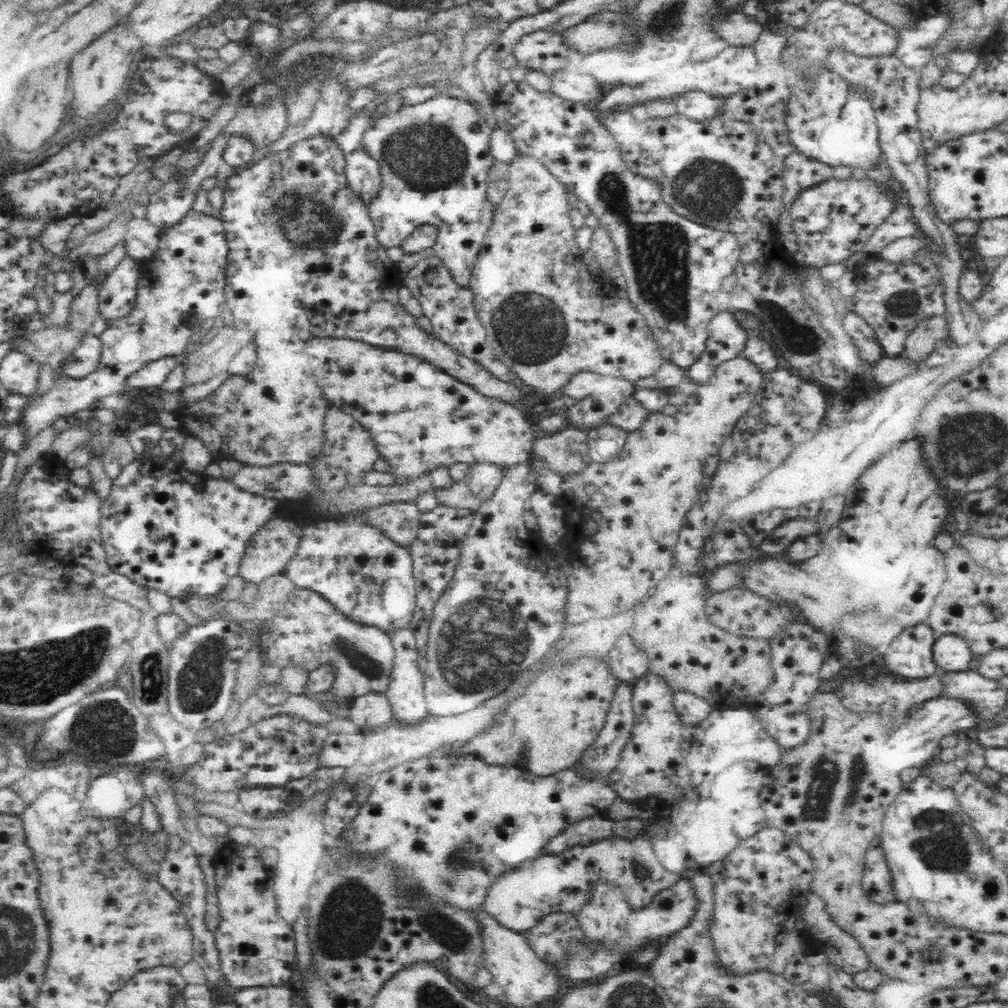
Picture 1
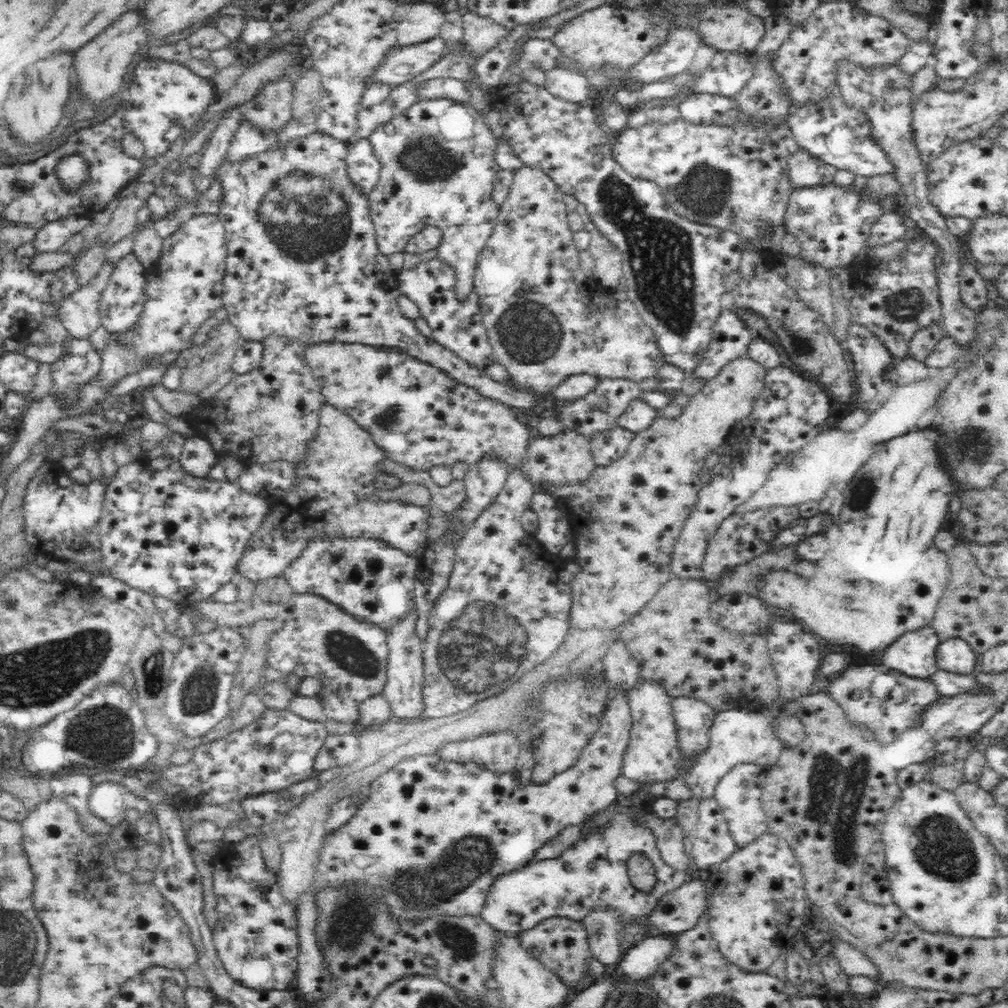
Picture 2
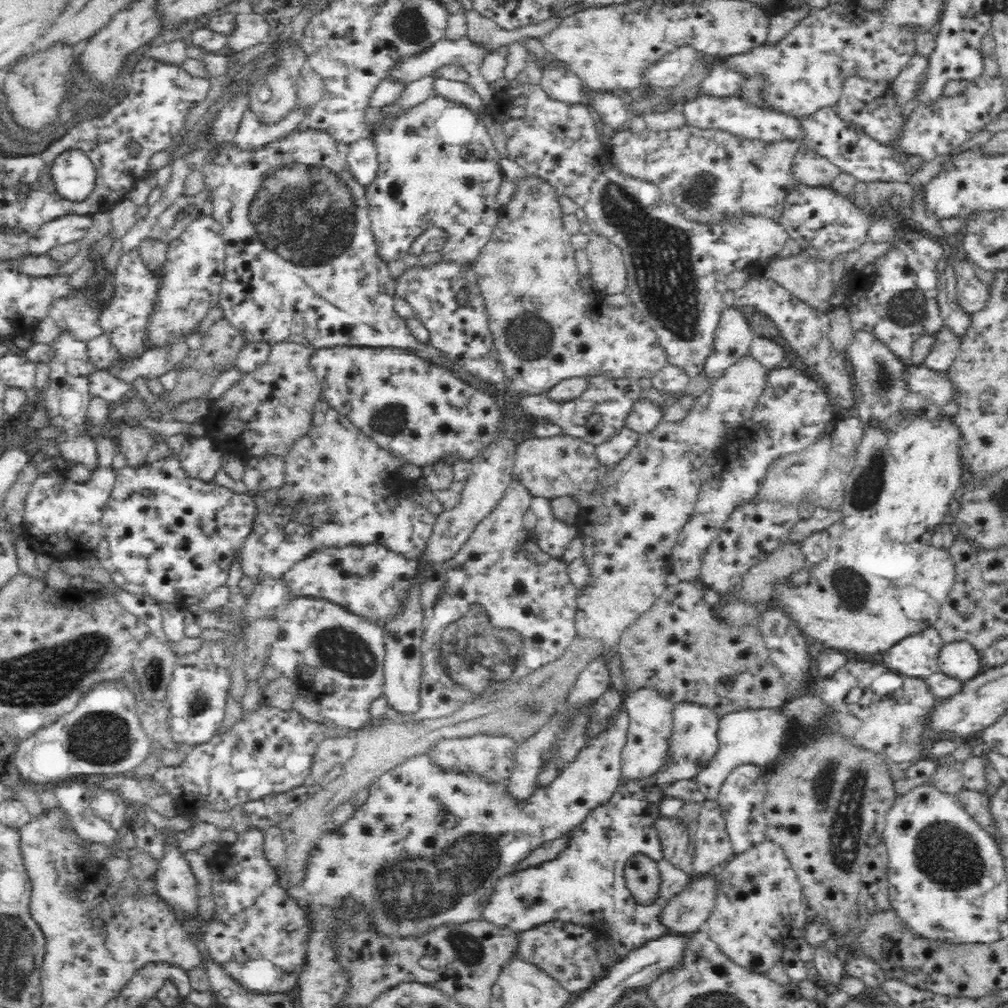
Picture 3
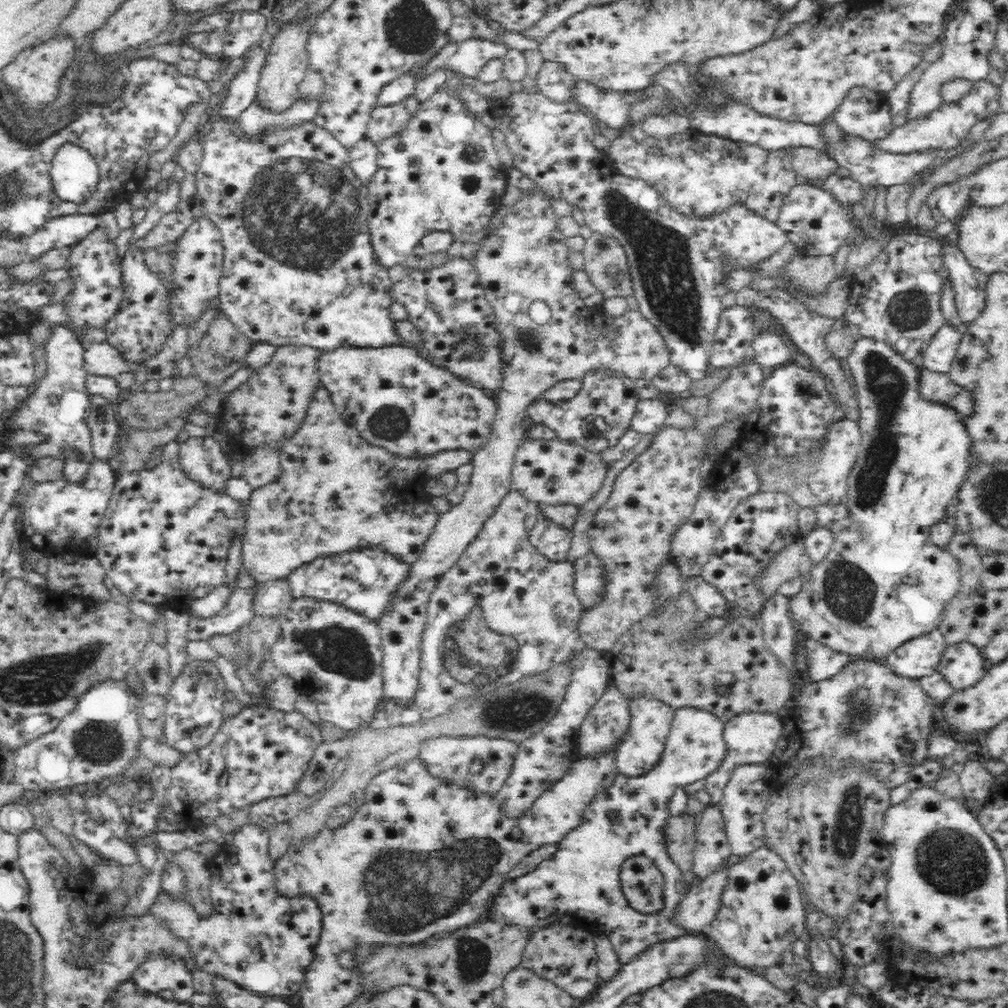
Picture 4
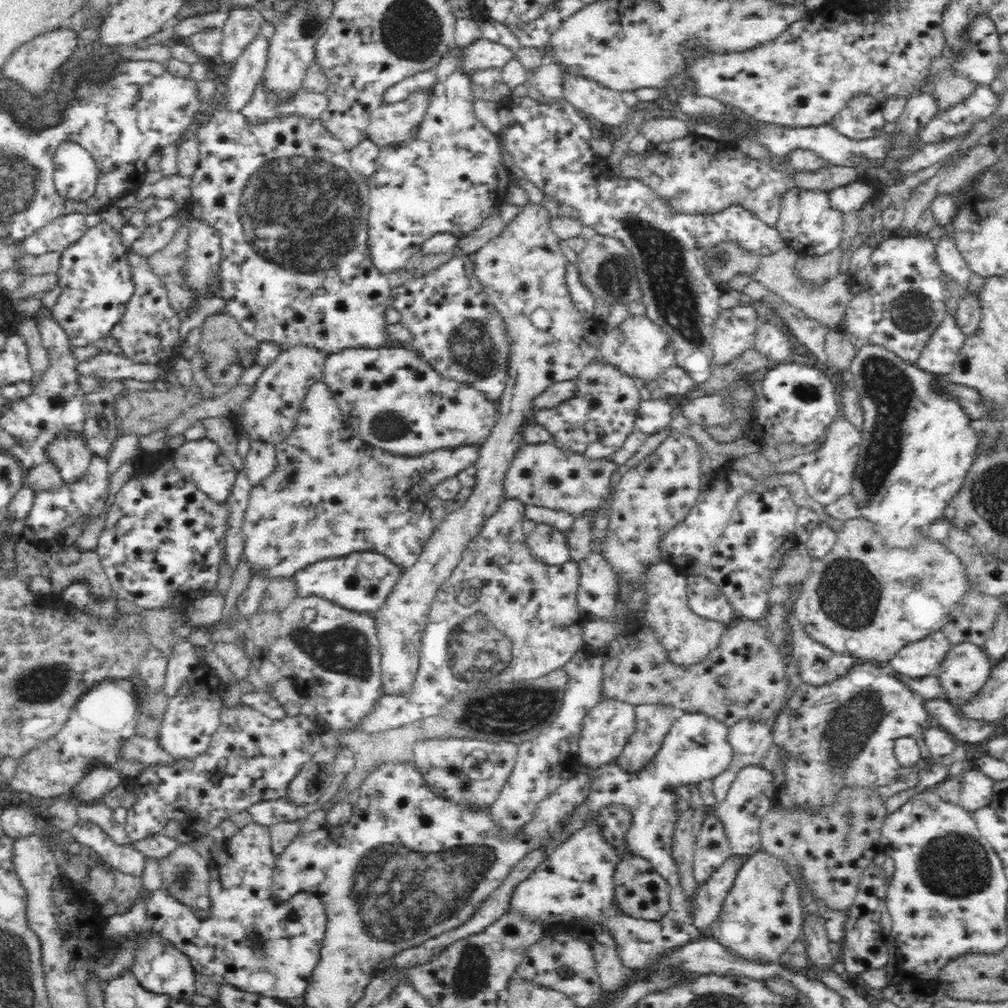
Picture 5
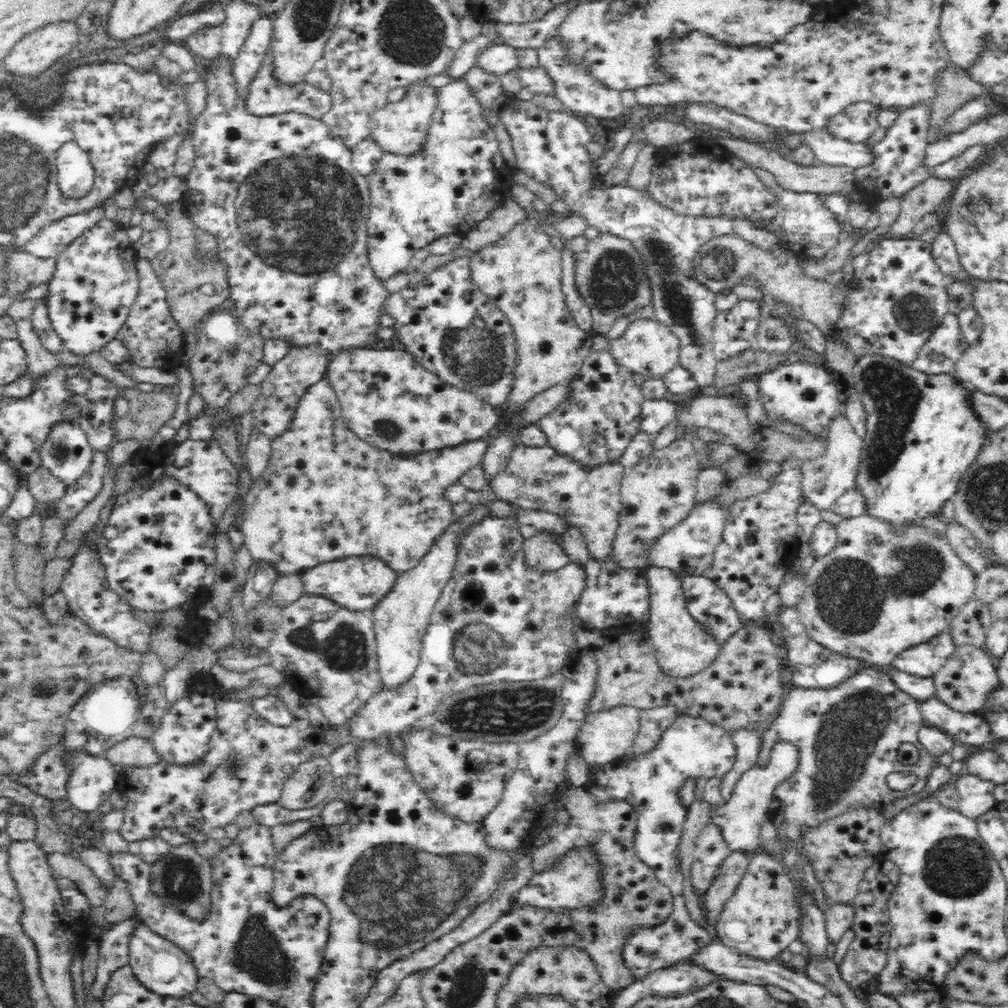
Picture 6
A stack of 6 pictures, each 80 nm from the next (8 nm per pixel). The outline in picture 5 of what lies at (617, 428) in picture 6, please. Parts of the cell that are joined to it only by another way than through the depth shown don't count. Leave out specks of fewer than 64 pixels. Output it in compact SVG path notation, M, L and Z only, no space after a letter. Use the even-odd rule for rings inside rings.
M601 362L588 364L576 379L576 385L578 388L571 399L555 407L533 409L530 418L535 424L550 431L552 441L560 447L586 453L588 457L596 459L609 459L622 446L623 440L635 430L634 421L641 394L630 376Z

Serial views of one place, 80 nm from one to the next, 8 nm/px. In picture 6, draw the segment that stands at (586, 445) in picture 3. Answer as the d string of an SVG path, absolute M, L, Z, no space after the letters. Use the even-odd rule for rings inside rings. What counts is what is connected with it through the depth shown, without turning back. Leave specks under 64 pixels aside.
M518 444L512 451L510 462L491 482L491 492L498 500L518 506L524 510L538 510L556 514L568 521L570 527L580 528L587 539L590 556L610 562L612 540L618 528L618 512L620 512L619 480L625 468L618 462L608 461L597 465L583 465L564 453L559 453L550 444L541 447Z

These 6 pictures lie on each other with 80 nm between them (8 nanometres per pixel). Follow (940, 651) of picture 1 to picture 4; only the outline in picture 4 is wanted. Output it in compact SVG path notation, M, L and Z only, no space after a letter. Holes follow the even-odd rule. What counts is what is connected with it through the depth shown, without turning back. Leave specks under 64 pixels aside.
M970 642L948 645L942 654L938 672L942 673L954 690L972 686L984 676L987 663L981 650Z

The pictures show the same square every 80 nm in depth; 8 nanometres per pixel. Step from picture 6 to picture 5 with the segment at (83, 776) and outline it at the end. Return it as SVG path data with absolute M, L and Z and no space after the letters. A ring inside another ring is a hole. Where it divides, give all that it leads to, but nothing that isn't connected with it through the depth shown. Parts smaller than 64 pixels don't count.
M96 766L90 774L84 776L84 780L72 790L70 796L76 797L80 802L94 801L118 787L121 782L123 779L119 770Z

